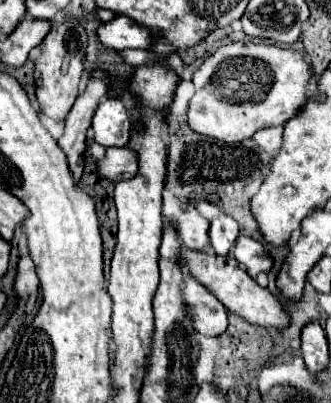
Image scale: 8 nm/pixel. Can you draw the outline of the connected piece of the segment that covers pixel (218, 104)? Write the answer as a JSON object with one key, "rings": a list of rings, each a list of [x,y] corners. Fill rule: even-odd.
{"rings":[[[231,43],[219,47],[205,59],[195,73],[197,93],[189,101],[189,125],[193,131],[225,141],[239,143],[259,129],[285,125],[299,115],[311,93],[307,85],[313,79],[313,67],[301,51],[265,43]],[[235,93],[259,93],[257,101],[237,101]]]}

